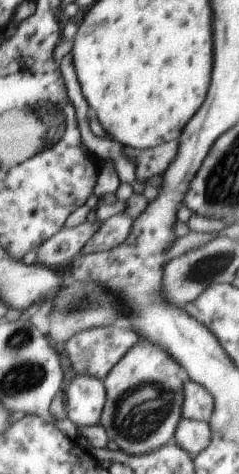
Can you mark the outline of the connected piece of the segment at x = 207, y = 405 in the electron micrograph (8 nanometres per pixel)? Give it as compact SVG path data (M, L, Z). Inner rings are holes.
M188 379L182 385L182 417L207 422L213 413L213 397L201 385Z

